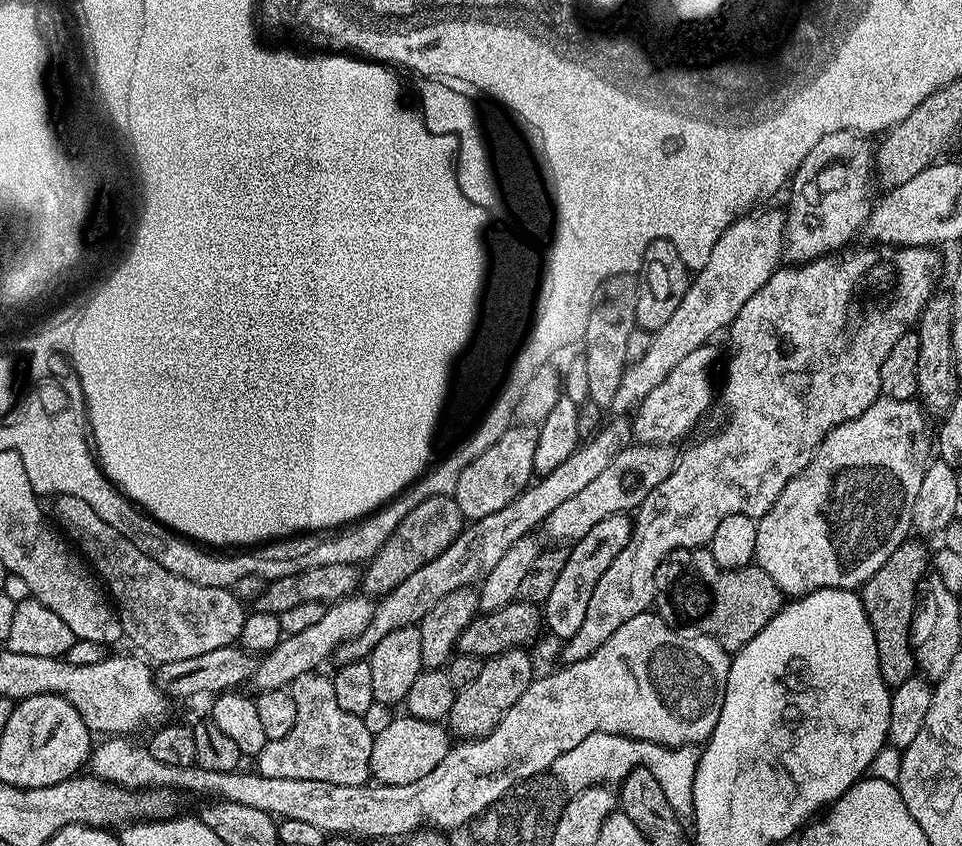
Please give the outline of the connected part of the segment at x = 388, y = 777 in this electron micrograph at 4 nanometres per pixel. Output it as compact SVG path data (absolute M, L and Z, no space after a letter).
M407 714L397 715L382 730L382 734L372 737L370 754L370 776L373 781L394 786L406 786L406 782L418 782L425 774L430 774L442 758L446 758L450 747L450 732L443 723L434 720L419 720Z

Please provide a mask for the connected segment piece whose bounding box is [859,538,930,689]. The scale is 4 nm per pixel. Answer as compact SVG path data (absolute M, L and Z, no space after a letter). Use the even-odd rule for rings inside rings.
M920 538L905 540L859 589L860 601L864 603L870 626L874 626L882 678L891 689L902 686L902 682L906 682L918 672L916 649L912 647L912 616L916 613L918 603L920 575L930 568L930 548L923 543L927 544Z

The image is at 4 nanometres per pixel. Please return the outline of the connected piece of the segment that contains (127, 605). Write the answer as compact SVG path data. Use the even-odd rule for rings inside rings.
M61 494L51 504L56 511L55 523L102 581L111 603L120 614L127 643L132 643L137 653L161 665L179 662L181 658L198 658L198 654L239 641L246 608L231 588L198 586L198 582L186 582L186 578L170 574L166 566L146 555L126 534L114 530L110 522L102 522L82 498Z

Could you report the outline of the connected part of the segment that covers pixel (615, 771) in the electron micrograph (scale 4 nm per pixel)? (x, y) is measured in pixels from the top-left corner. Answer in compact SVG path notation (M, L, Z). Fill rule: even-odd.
M590 734L574 746L574 750L566 750L558 758L554 758L550 769L551 775L558 778L565 793L575 794L597 786L616 786L635 768L645 768L658 778L658 786L662 786L666 794L666 802L681 818L692 814L692 783L696 767L700 761L701 745L683 744L677 748L668 748L665 744L655 744L650 740L635 740L629 736L618 734Z

